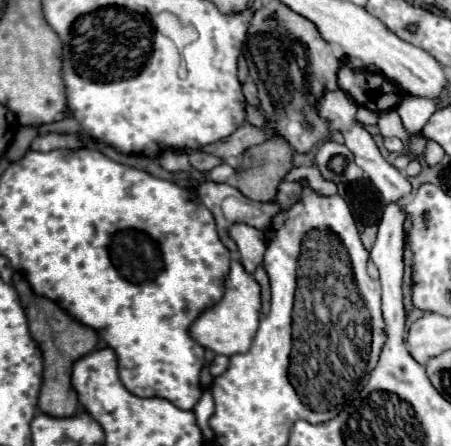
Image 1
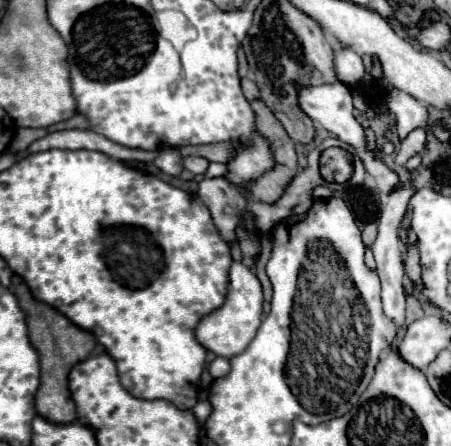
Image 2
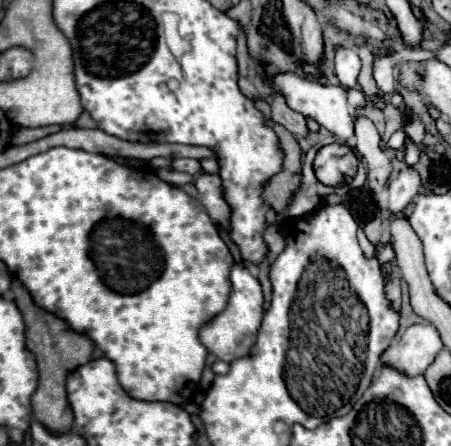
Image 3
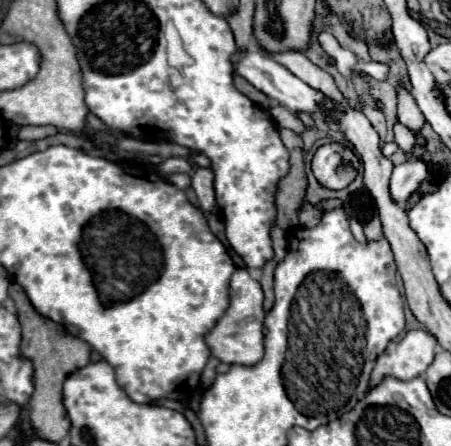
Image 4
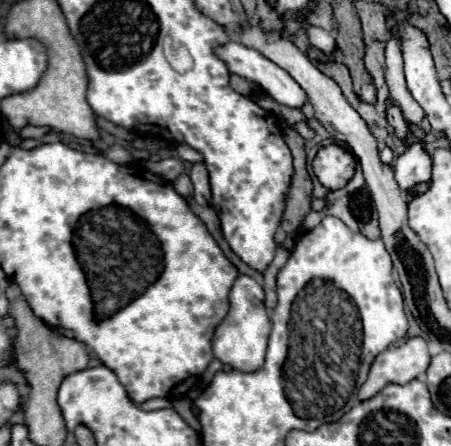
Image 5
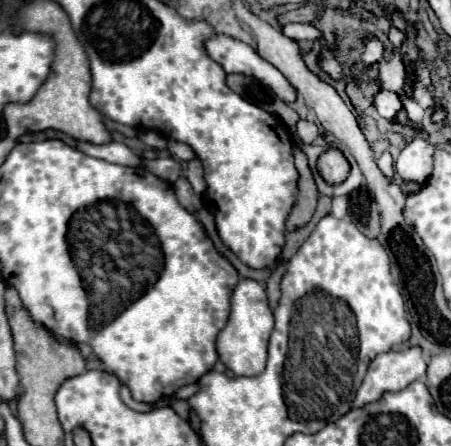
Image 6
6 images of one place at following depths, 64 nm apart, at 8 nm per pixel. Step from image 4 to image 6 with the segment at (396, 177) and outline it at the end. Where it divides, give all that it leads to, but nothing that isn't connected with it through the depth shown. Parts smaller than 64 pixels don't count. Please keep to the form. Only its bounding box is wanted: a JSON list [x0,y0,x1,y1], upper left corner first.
[394,138,434,184]

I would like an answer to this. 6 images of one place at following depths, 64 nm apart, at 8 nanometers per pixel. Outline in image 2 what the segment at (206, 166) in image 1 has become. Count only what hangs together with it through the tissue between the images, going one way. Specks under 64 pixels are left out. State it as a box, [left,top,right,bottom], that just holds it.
[182,158,208,176]

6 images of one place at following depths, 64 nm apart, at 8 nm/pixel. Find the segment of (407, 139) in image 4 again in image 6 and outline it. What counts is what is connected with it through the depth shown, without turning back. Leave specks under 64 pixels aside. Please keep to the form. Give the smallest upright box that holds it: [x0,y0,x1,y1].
[374,90,402,120]

